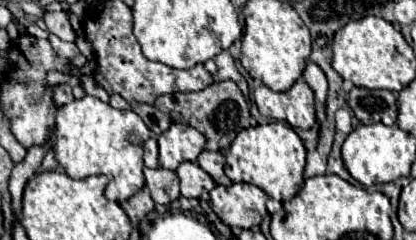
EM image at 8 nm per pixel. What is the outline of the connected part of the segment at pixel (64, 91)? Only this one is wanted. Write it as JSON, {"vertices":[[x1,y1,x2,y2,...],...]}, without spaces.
{"vertices":[[61,83,61,85,55,87,55,107,61,107,61,105,65,105,65,103,69,103,69,101,73,100,74,96,71,85]]}

